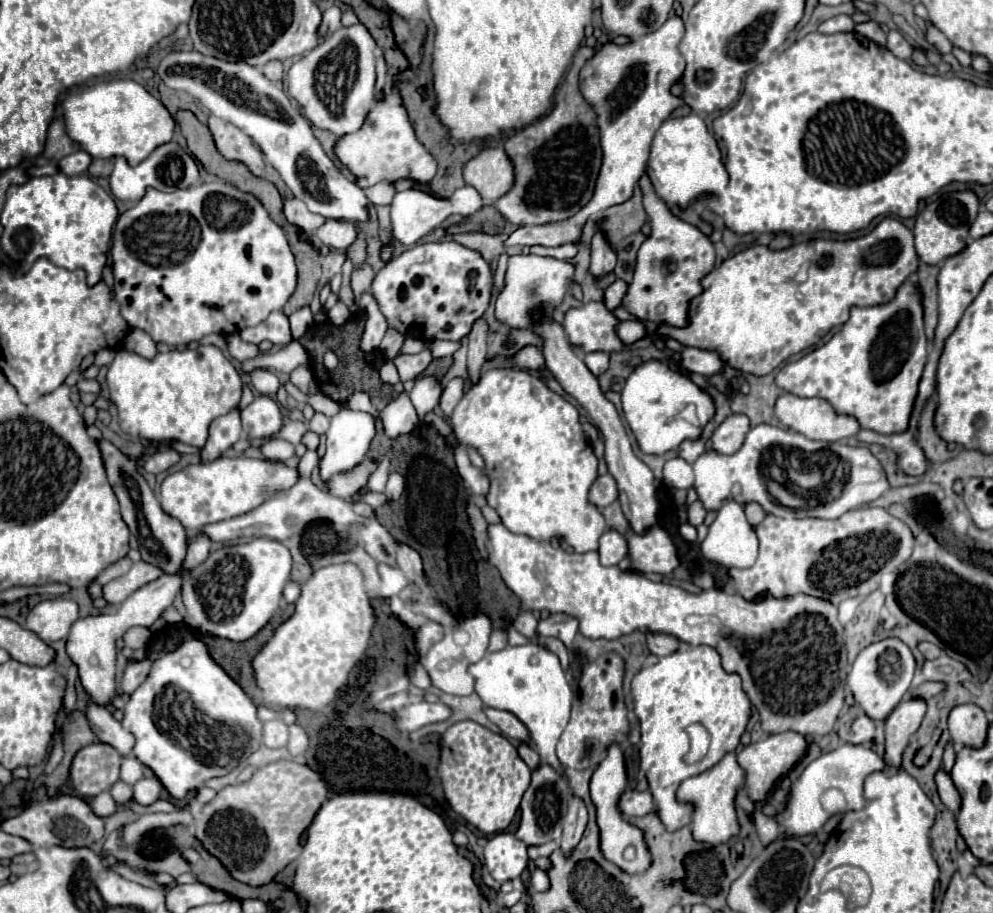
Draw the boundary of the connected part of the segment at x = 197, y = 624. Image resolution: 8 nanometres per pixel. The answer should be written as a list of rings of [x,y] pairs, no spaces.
[[[253,539],[243,545],[221,547],[207,557],[197,569],[187,573],[183,581],[183,601],[187,607],[187,623],[207,635],[245,641],[253,637],[273,613],[279,609],[281,593],[291,573],[289,549],[273,539]]]

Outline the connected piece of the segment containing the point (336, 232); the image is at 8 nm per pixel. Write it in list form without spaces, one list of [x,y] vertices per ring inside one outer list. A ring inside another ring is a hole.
[[[327,219],[317,229],[317,239],[331,249],[347,249],[355,241],[355,237],[357,237],[355,225],[351,225],[349,221]]]

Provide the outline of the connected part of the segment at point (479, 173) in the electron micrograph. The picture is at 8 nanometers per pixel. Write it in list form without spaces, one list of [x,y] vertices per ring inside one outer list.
[[[503,147],[483,149],[463,167],[465,183],[475,187],[485,203],[495,203],[515,183],[511,159]]]

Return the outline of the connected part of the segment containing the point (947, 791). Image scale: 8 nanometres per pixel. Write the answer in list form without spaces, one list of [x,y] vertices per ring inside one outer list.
[[[939,769],[939,771],[935,773],[935,783],[937,783],[937,789],[939,789],[941,801],[943,801],[953,813],[957,813],[961,799],[959,799],[959,793],[957,793],[957,789],[955,789],[949,773],[945,773],[943,769]]]

